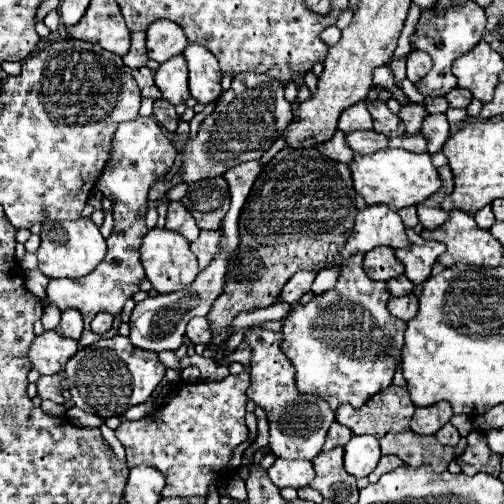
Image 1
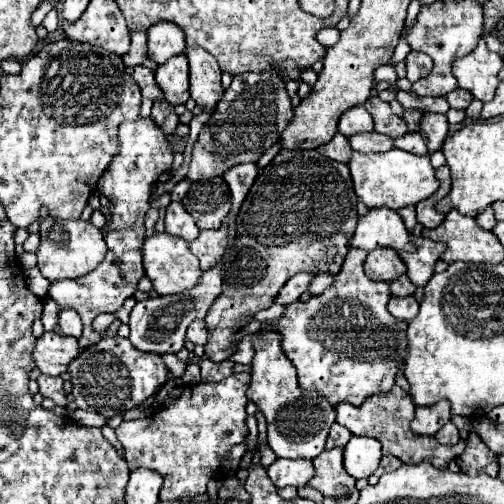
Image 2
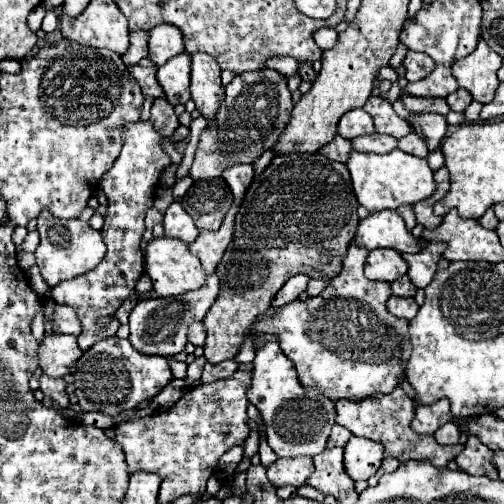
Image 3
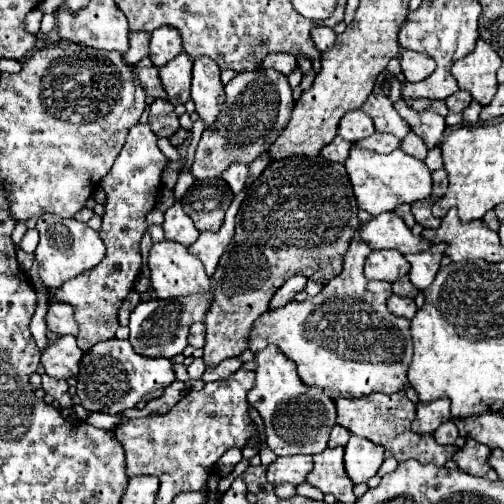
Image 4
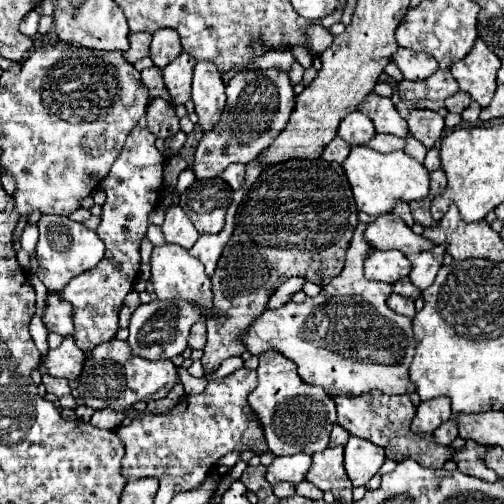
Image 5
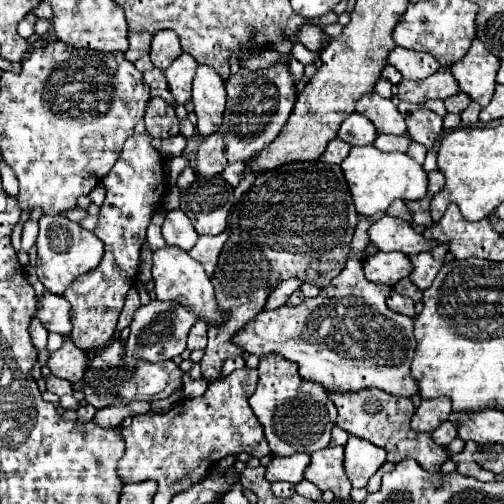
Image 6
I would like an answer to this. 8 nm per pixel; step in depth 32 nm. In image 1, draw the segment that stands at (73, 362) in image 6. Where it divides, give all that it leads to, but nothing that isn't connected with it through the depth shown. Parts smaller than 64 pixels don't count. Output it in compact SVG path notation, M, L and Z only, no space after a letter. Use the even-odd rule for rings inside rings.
M44 330L28 348L28 360L32 362L32 368L36 372L56 374L76 354L76 350L78 342L62 338L54 330Z

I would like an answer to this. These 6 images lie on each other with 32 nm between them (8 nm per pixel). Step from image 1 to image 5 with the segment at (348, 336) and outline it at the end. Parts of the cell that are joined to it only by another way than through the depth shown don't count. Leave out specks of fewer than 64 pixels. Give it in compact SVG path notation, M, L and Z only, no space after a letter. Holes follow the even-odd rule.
M360 222L354 230L344 270L316 298L266 310L244 334L248 352L258 356L268 348L276 348L298 366L298 374L306 384L322 386L332 398L360 396L372 390L384 394L408 394L414 390L414 384L408 380L408 366L414 356L412 320L394 314L386 306L392 284L366 280L362 266L370 254L370 246L362 236L364 228L366 224Z

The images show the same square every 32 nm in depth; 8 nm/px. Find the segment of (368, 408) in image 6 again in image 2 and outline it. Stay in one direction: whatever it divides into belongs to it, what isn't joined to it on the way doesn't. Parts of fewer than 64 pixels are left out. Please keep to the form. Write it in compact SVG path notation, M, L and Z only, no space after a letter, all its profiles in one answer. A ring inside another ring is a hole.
M394 386L390 392L374 394L360 408L352 406L352 404L338 404L336 406L336 422L346 426L356 436L364 434L364 436L372 436L372 438L380 440L382 452L400 458L404 464L432 462L432 466L436 466L438 470L448 468L448 462L454 460L458 456L458 452L464 450L464 442L460 440L460 444L456 444L456 446L442 446L432 436L414 434L410 430L410 420L412 420L414 410L416 410L416 406L414 406L410 394L404 392L400 386Z

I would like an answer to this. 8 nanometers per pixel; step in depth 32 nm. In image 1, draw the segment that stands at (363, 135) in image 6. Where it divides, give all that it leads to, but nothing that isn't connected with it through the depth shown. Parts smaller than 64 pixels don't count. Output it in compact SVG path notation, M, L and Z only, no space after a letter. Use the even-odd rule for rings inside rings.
M358 102L350 108L346 108L340 114L338 120L338 130L342 132L352 132L352 130L372 130L372 118L368 112L366 102Z

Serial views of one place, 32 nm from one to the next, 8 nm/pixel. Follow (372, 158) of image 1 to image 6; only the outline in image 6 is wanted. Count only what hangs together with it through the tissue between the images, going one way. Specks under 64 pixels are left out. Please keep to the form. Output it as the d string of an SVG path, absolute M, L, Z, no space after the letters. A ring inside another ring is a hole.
M354 146L348 158L340 164L346 176L346 182L352 192L352 200L356 204L358 214L374 216L378 212L386 212L394 200L420 200L428 192L428 174L424 168L414 162L404 152L380 152L374 146Z

